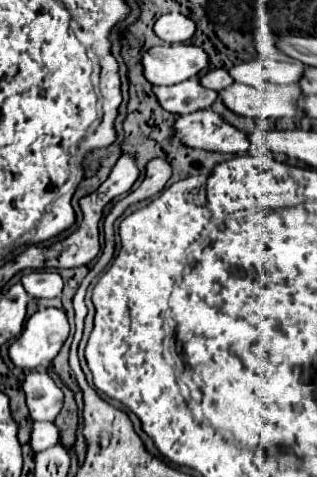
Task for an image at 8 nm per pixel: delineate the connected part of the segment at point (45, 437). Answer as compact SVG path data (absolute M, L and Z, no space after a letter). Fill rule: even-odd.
M34 422L34 430L32 430L32 448L34 448L34 452L54 448L60 442L62 442L62 432L54 422Z

